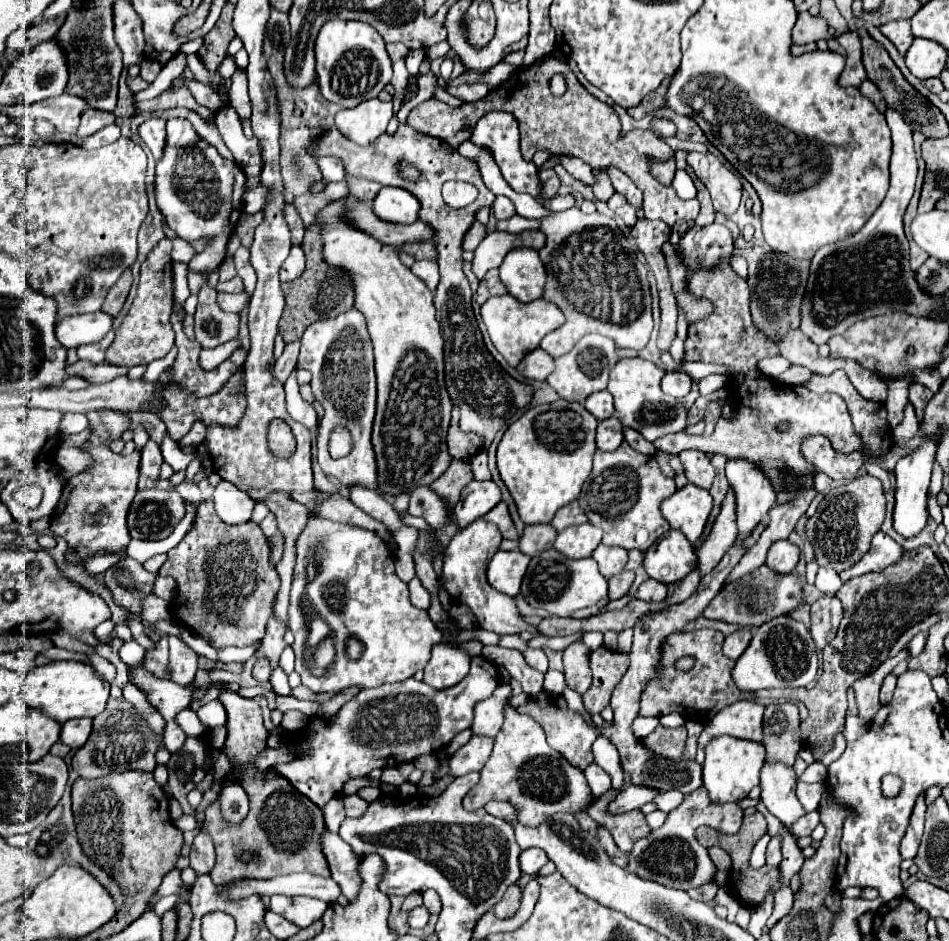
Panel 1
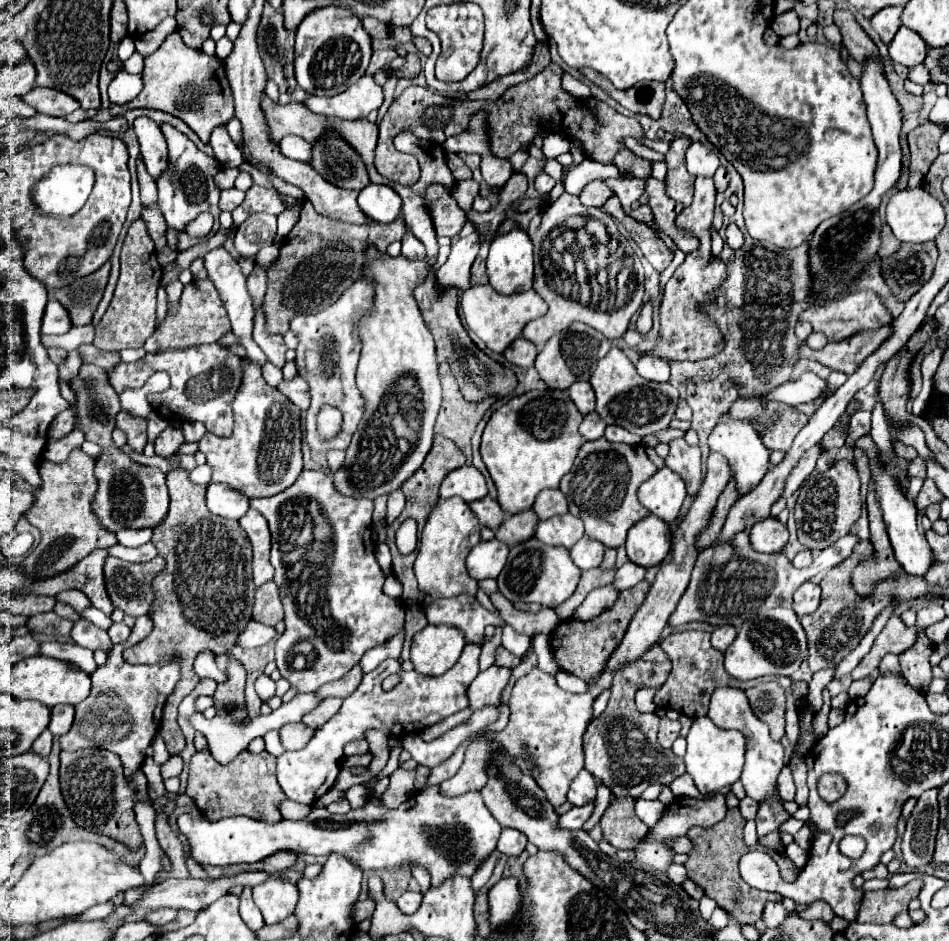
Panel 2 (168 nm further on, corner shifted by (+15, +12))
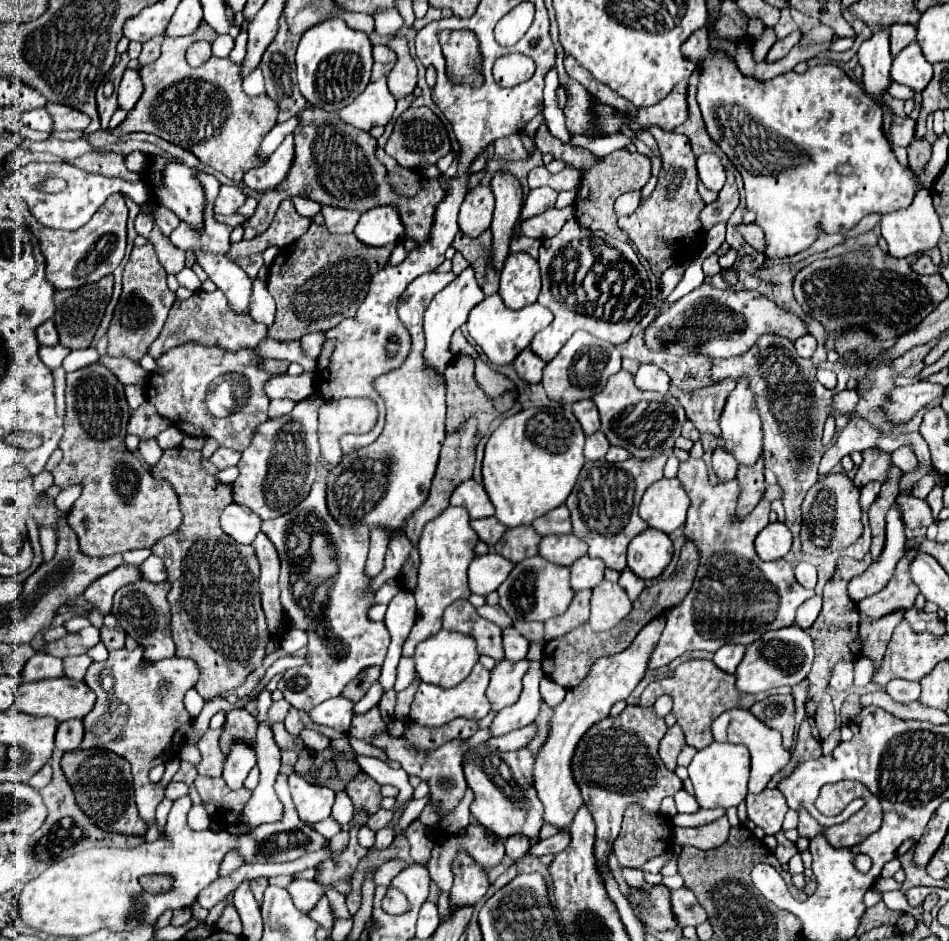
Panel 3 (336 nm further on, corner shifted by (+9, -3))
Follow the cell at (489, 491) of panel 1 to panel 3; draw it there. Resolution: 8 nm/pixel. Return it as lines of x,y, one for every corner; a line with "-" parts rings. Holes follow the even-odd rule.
468,479
454,489
450,497
450,505
466,507
470,513
470,519
482,519
482,517
494,515
494,505
488,499
488,493
474,479

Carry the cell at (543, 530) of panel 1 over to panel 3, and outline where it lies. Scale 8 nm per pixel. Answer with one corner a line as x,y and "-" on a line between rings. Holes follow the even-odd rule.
520,525
520,527
508,529
494,547
502,557
510,559
512,563
518,563
538,553
540,539
542,537
530,525

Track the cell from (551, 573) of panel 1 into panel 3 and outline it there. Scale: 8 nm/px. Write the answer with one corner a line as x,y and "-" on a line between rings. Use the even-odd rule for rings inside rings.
534,555
530,559
520,561
518,565
514,565
510,577
498,587
498,595
500,595
502,609
514,621
518,621
518,619
546,621
546,619
562,615
570,607
570,603
574,599
574,589
570,587
568,567
554,565
540,555

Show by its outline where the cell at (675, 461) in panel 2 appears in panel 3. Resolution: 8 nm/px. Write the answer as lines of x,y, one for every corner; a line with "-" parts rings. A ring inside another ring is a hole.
690,457
680,463
678,481
690,497
684,535
698,545
700,567
686,599
668,611
666,629
650,657
648,669
664,667
672,659
694,649
718,651
726,643
750,645
766,631
792,625
796,609
814,595
812,589
804,589
794,579
794,571
790,571
786,559
766,563
754,551
758,531
770,523
770,503
766,499
750,513
752,521
732,521
740,491
736,479
710,485
704,461

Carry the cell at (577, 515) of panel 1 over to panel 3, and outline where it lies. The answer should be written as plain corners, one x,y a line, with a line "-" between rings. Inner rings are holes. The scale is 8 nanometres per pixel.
560,505
546,515
538,517
532,527
544,537
544,535
560,535
560,533
572,533
572,523
570,523
570,513
566,505

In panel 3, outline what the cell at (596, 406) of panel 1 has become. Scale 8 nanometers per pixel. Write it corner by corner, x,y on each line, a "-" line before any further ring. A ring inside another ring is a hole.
588,399
588,401
578,401
574,403
574,415
576,419
580,421
582,429
586,435
592,435
600,429
600,417
598,417
598,409
594,407
594,401

